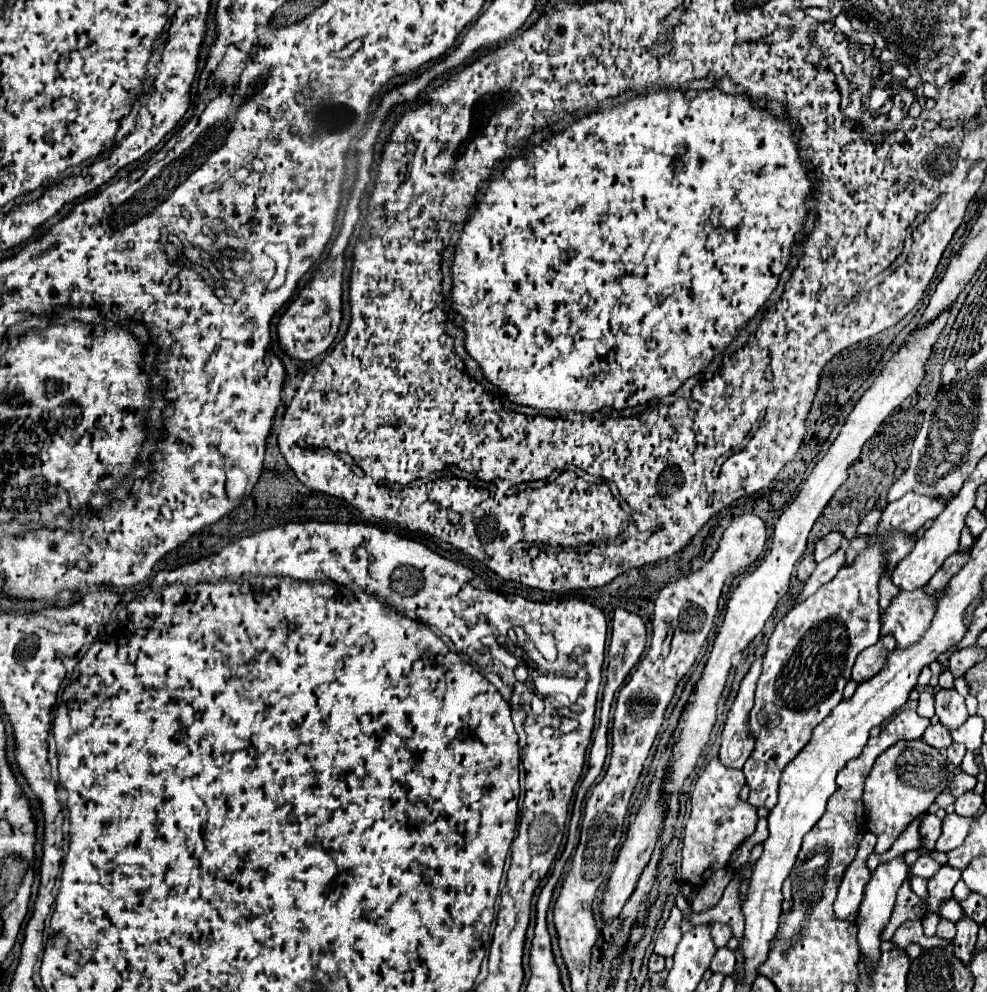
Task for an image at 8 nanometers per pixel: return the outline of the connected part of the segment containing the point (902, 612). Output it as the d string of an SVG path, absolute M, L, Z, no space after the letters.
M924 588L914 592L898 592L890 606L880 612L880 636L892 634L898 646L910 646L930 626L934 616L934 600L942 592L928 596Z

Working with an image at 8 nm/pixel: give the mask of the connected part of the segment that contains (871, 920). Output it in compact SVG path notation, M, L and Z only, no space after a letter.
M892 858L890 862L882 862L876 870L870 872L870 882L864 888L864 898L858 910L858 942L860 942L860 952L866 956L866 966L872 970L876 966L876 960L880 956L880 932L884 930L886 922L890 920L890 912L894 908L894 900L896 900L896 892L902 886L902 882L908 876L908 866L904 864L904 860Z

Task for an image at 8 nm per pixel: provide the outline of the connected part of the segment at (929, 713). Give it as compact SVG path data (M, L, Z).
M926 691L920 693L918 700L917 713L926 718L931 718L935 715L935 696Z

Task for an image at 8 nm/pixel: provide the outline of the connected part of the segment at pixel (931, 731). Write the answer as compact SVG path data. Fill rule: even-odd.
M930 724L924 732L924 742L942 750L942 748L948 748L952 744L952 738L950 738L950 732L942 726L942 724Z

